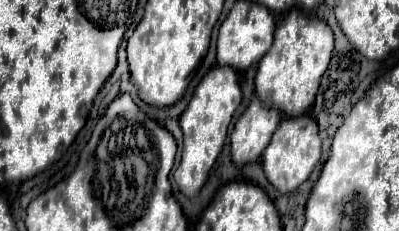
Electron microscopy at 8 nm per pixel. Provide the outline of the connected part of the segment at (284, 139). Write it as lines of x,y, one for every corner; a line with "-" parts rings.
303,114
299,118
281,120
279,130
275,130
275,138
271,138
271,146
267,146
267,150
263,152
261,164
267,180
281,194
289,194
309,178
319,158
321,158
321,138
315,126
315,118
311,118
309,114

